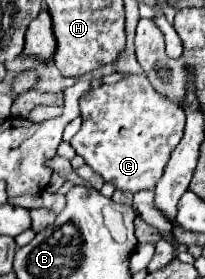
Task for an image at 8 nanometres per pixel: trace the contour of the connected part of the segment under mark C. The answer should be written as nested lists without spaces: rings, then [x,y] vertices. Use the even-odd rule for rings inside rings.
[[[144,74],[130,76],[118,84],[102,84],[100,88],[92,88],[86,96],[82,96],[80,112],[82,112],[80,114],[82,128],[70,140],[70,144],[74,146],[76,154],[80,154],[94,172],[98,172],[106,182],[114,184],[122,192],[134,194],[140,190],[152,190],[162,176],[166,160],[170,160],[172,148],[178,146],[184,134],[186,118],[182,106],[162,96],[160,92],[154,92],[154,86]]]

